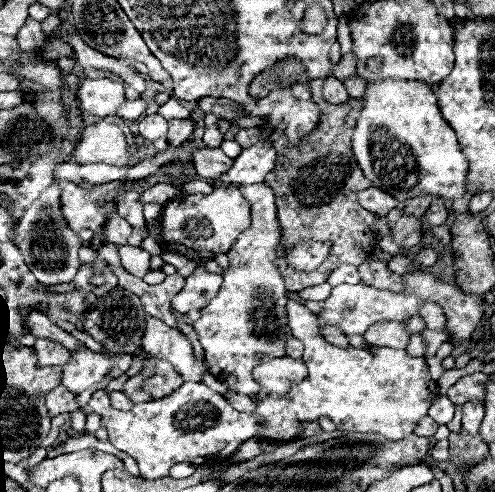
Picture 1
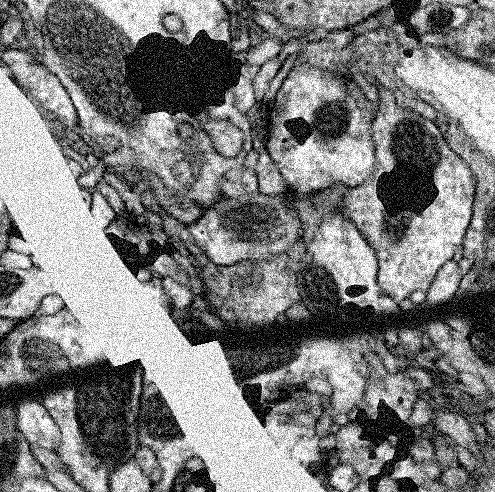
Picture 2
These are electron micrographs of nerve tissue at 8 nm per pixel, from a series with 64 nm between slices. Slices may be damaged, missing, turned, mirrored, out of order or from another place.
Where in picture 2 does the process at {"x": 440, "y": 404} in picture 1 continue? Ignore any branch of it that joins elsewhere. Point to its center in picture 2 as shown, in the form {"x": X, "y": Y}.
{"x": 341, "y": 477}

